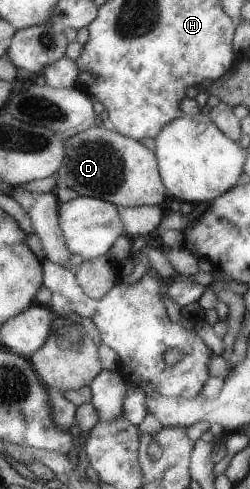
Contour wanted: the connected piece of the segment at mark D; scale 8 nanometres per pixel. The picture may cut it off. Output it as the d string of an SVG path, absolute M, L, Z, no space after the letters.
M95 124L93 127L71 135L69 139L65 139L65 157L61 167L57 169L57 181L61 179L63 185L67 185L69 189L73 189L77 196L89 196L98 198L114 204L133 208L136 206L157 205L162 207L163 201L167 197L167 193L157 169L157 161L153 151L149 151L139 141L123 136L122 134L112 131L109 127Z

